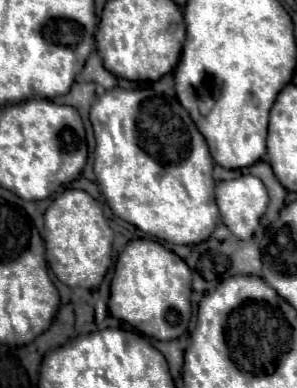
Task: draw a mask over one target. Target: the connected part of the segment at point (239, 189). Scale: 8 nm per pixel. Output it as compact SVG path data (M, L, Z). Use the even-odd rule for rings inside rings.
M251 174L225 180L217 184L215 198L223 224L237 238L249 240L257 230L269 200L263 182Z

